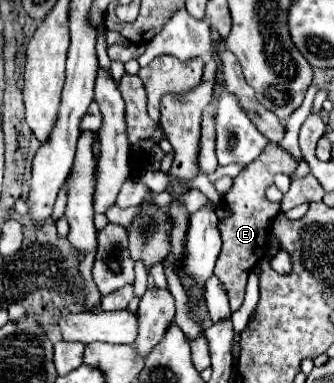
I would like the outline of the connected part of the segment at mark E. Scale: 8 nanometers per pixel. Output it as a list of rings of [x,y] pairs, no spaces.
[[[268,145],[264,149],[264,153],[252,161],[236,179],[234,185],[230,187],[228,193],[224,193],[222,203],[230,209],[230,217],[220,219],[218,229],[222,233],[222,253],[216,261],[216,269],[214,275],[220,279],[222,287],[228,293],[230,299],[230,309],[238,311],[242,301],[244,301],[244,287],[246,287],[246,279],[248,273],[258,265],[258,261],[266,255],[266,247],[268,247],[268,235],[270,235],[270,225],[274,221],[274,217],[280,211],[278,203],[272,203],[266,199],[264,191],[266,187],[270,187],[274,183],[274,175],[276,173],[286,173],[292,175],[292,171],[298,167],[296,161],[292,161],[292,157],[280,147],[280,145]]]

